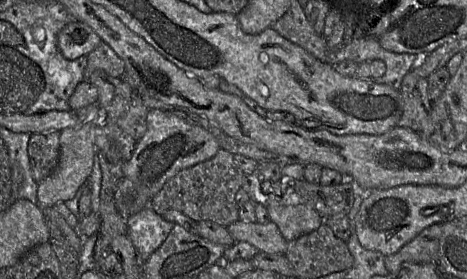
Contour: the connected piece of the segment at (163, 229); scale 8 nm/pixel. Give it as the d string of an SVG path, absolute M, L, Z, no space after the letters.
M147 206L127 220L128 237L144 262L166 240L175 226Z

